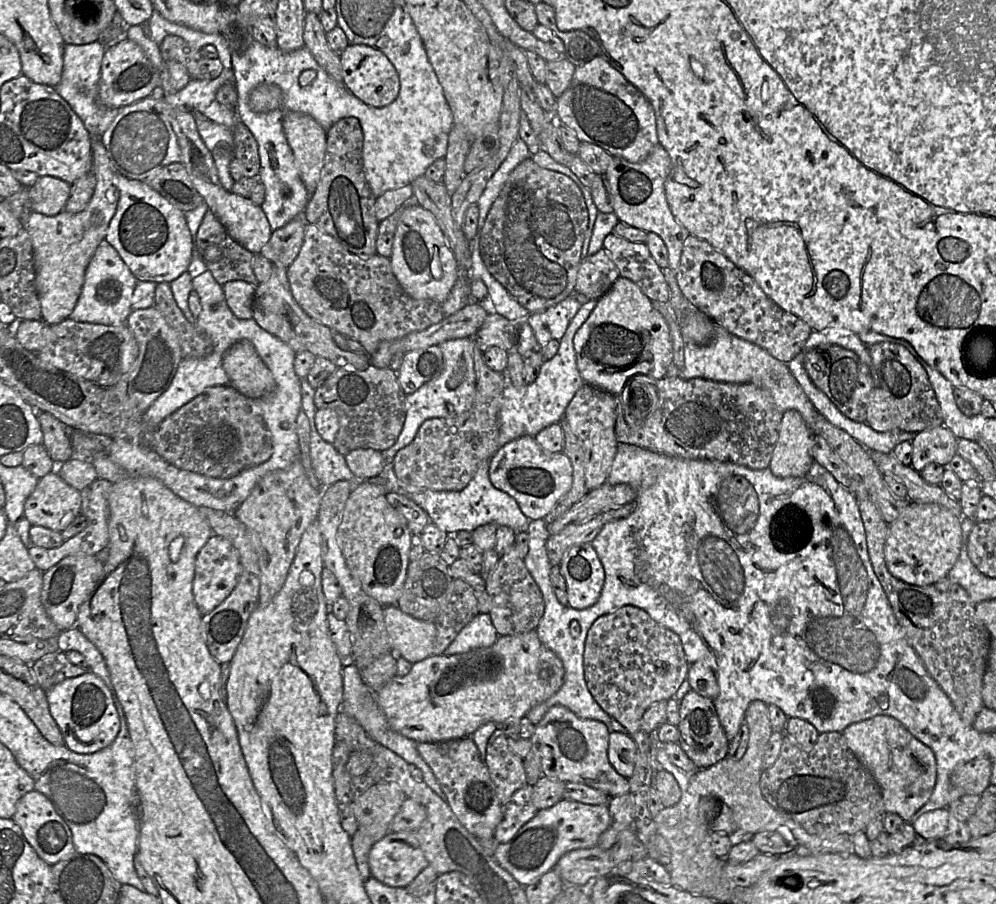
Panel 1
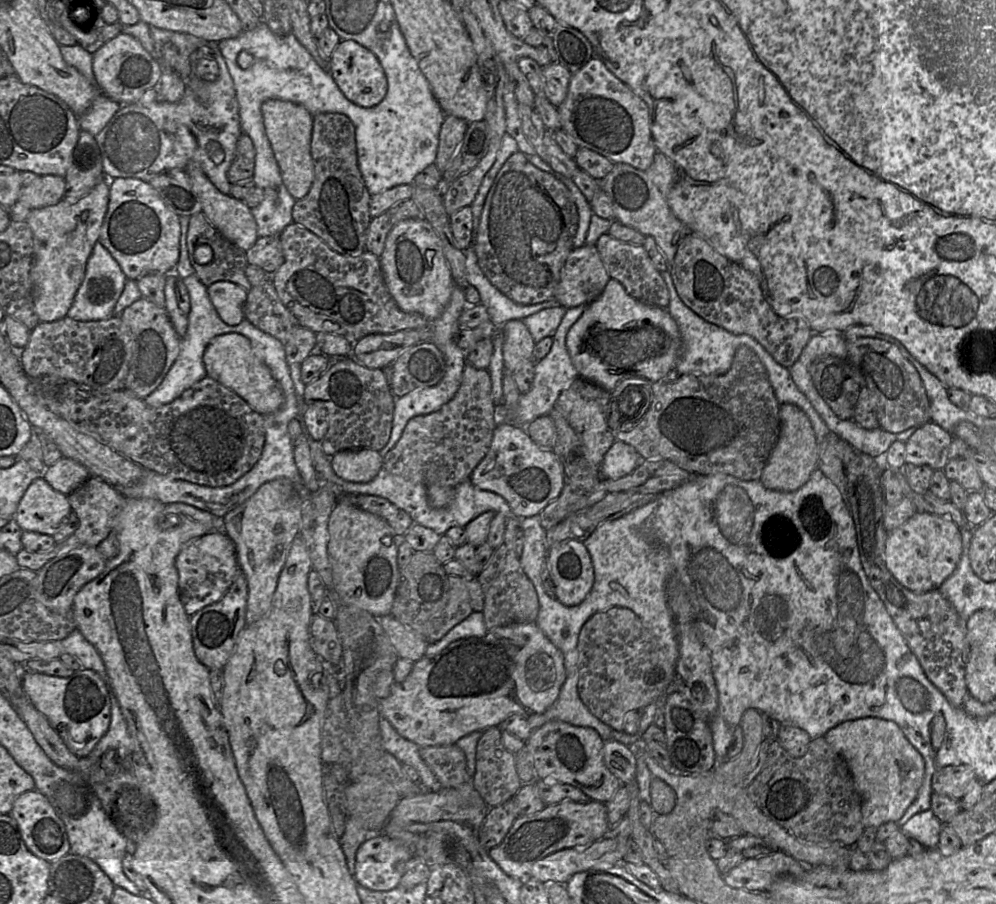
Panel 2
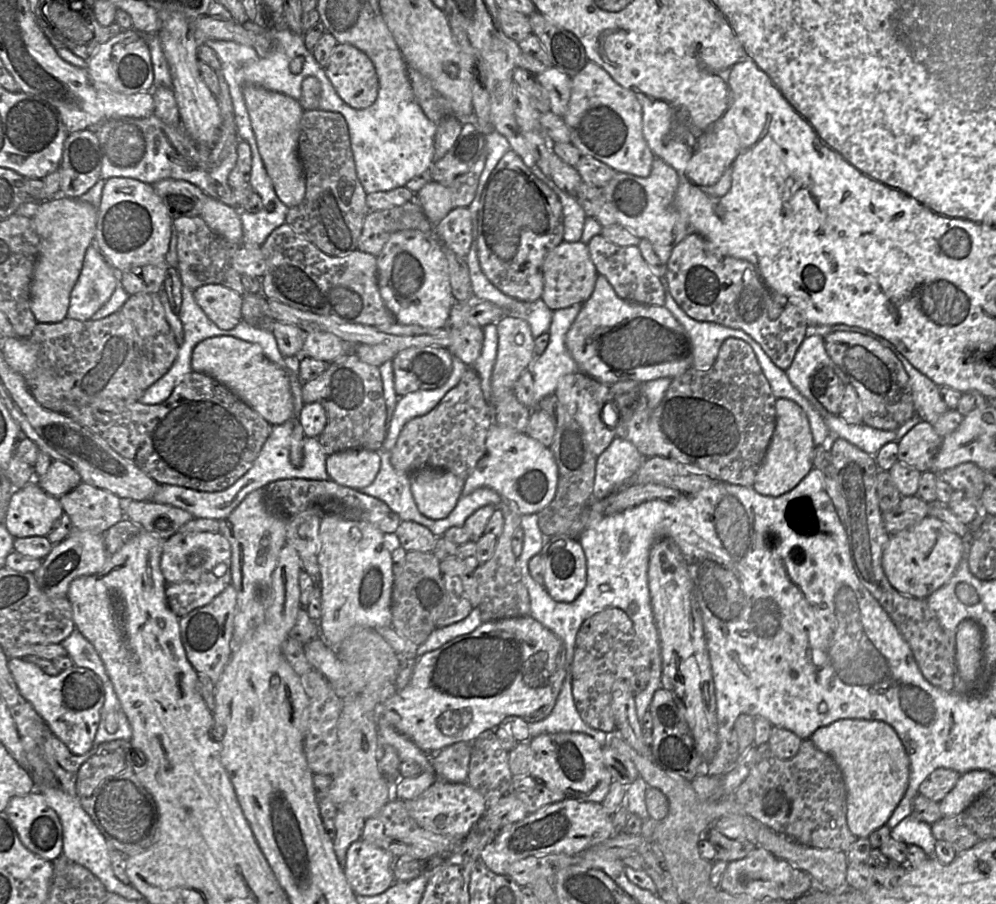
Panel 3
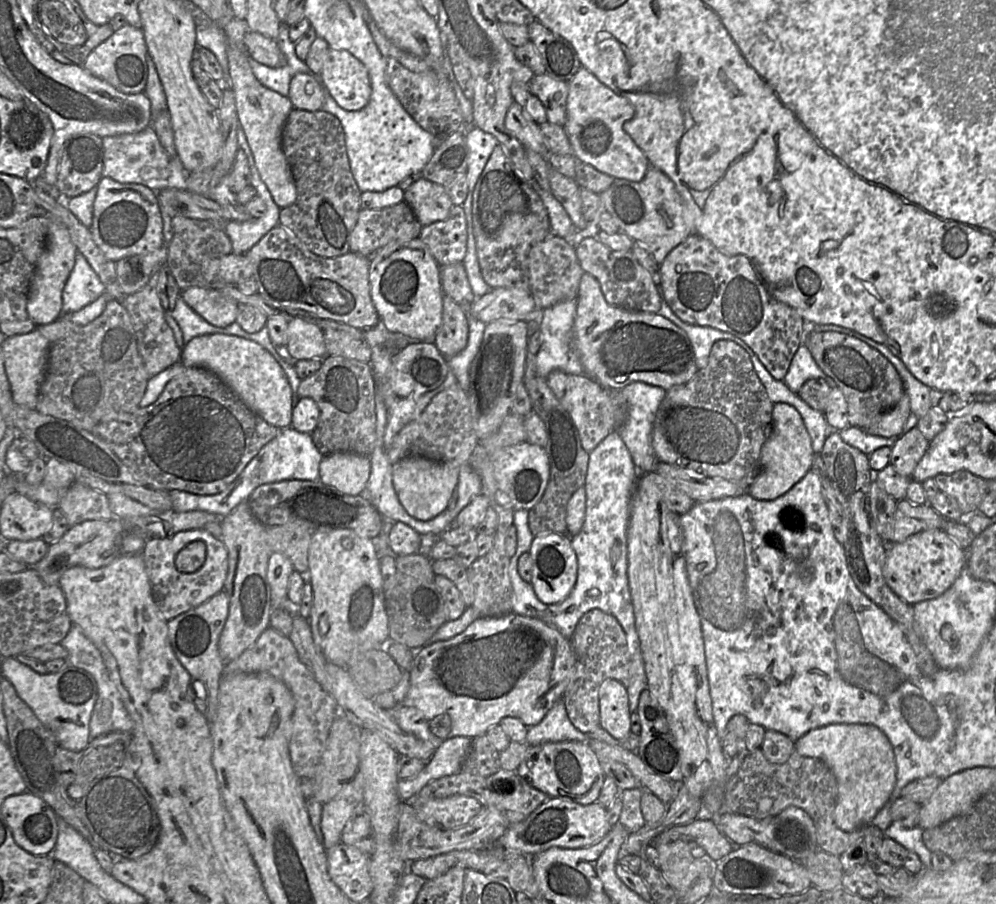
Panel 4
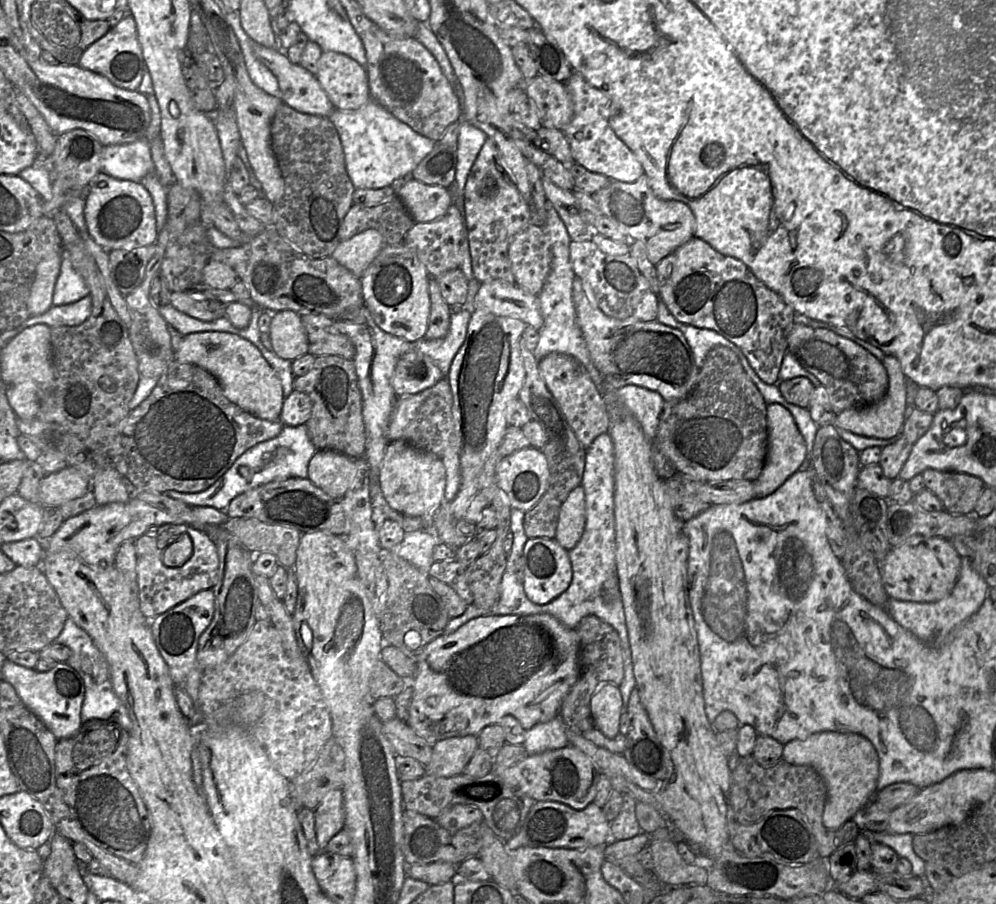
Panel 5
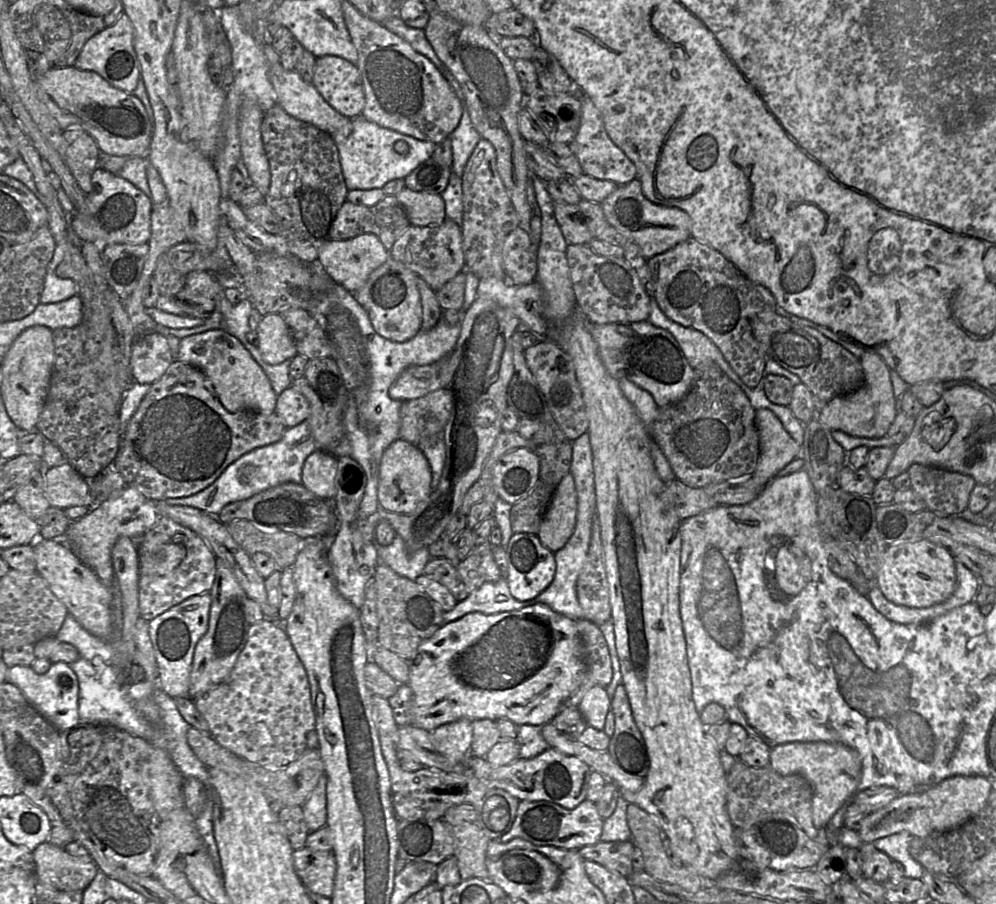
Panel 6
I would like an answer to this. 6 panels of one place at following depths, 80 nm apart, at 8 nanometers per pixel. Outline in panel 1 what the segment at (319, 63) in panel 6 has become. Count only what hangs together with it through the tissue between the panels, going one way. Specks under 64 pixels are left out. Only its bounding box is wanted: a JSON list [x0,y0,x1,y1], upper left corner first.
[340,44,400,107]

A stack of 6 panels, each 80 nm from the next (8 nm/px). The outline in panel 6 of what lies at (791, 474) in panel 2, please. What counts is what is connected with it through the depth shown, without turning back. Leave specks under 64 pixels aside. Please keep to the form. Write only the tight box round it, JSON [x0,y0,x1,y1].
[753,409,800,485]

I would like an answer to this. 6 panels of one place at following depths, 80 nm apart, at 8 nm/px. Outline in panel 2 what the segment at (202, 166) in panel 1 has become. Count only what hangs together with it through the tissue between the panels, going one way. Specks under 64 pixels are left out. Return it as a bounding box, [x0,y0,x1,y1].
[184,162,259,251]

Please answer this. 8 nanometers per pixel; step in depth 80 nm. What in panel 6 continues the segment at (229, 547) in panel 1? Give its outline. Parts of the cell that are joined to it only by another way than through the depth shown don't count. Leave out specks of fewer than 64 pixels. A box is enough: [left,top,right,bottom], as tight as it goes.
[139,516,216,622]

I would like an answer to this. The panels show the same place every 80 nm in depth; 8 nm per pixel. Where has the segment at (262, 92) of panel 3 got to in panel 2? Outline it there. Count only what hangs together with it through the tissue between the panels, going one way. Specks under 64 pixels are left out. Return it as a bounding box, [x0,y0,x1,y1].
[261,99,314,201]

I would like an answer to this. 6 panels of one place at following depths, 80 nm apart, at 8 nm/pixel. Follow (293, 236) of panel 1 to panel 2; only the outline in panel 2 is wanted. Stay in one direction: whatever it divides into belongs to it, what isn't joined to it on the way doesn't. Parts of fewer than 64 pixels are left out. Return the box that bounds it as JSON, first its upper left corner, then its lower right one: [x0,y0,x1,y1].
[245,234,284,274]

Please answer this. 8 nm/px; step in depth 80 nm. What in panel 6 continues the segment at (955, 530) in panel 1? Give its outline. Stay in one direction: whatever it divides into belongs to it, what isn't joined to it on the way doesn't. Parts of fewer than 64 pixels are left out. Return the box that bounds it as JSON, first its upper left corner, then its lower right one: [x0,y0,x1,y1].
[876,539,957,608]

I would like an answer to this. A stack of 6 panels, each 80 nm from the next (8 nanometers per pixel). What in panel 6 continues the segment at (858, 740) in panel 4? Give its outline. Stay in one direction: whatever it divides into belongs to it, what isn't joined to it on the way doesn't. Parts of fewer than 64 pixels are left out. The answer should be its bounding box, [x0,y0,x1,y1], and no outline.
[769,741,862,828]

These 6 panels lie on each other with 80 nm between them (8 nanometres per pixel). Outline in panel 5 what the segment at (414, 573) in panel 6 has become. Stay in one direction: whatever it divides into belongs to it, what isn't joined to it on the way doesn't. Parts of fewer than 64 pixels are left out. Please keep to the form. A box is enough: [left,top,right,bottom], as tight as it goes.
[389,531,441,573]

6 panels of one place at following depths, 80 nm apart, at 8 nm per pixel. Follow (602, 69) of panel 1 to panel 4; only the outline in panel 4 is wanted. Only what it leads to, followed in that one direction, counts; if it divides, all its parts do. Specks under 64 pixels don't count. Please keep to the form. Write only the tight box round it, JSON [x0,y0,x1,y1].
[563,67,650,180]

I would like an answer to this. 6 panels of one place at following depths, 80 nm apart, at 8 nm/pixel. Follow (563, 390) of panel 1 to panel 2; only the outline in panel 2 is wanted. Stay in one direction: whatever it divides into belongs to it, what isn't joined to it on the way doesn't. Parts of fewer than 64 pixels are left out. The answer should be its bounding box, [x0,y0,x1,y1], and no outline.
[500,305,587,428]

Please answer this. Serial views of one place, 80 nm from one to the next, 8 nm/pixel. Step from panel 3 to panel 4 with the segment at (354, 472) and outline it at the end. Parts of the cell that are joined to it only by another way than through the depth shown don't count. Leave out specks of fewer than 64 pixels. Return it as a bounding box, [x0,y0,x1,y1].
[319,453,370,495]

